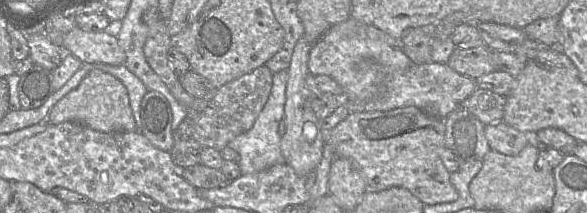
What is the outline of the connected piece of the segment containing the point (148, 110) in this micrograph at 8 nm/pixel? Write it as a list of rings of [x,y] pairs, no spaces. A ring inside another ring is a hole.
[[[148,91],[141,103],[141,133],[158,149],[171,152],[175,133],[168,100],[157,91]]]

